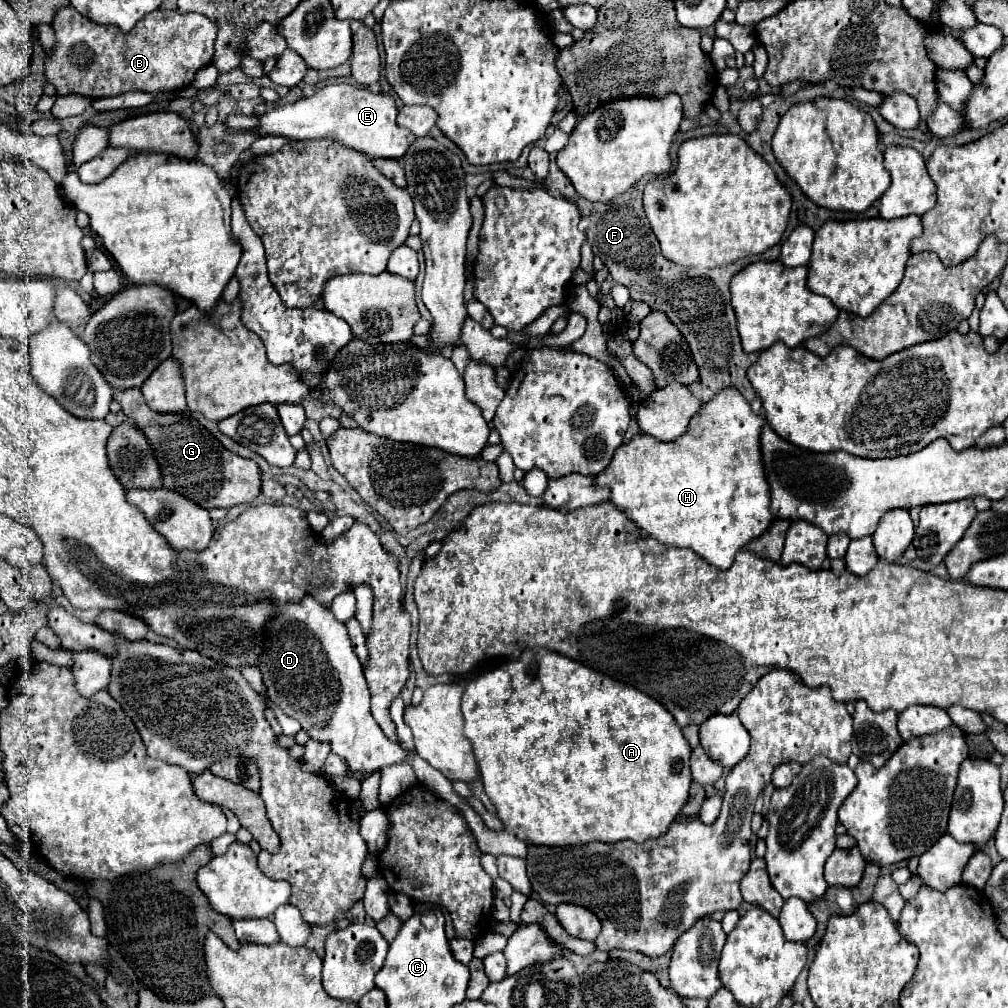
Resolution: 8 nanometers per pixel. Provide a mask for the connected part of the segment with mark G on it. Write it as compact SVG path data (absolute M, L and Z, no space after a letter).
M140 388L134 390L116 390L114 400L122 404L122 412L136 422L136 426L150 440L152 450L156 452L164 488L184 494L202 508L232 508L236 504L252 502L260 494L260 468L254 460L240 458L226 450L208 430L204 430L198 420L188 414L154 414L142 402Z

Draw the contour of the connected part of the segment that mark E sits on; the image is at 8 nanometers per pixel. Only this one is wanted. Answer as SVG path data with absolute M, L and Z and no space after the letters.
M332 84L324 86L310 98L300 98L292 104L276 106L270 112L260 114L258 124L252 130L240 128L232 132L256 132L260 136L284 136L292 140L330 136L372 158L402 160L410 146L410 130L396 126L396 112L398 108L390 94L372 94L370 90L352 84Z

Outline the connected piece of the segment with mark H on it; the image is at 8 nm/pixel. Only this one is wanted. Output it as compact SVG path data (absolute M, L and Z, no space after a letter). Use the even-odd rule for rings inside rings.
M730 386L730 388L726 388L726 390L720 390L710 402L706 402L704 406L700 406L698 414L690 420L688 430L686 430L682 436L678 436L676 440L672 440L672 442L658 442L658 440L650 438L650 436L638 434L636 438L632 438L628 444L622 444L622 446L616 450L610 466L608 466L602 474L596 476L596 482L598 482L598 486L604 486L604 488L610 488L610 490L612 490L610 500L612 500L618 508L622 508L622 510L628 514L630 520L634 520L634 522L638 524L638 528L642 530L642 534L644 534L646 538L654 538L654 540L658 540L658 542L662 542L662 544L666 542L668 546L690 548L690 550L694 550L700 558L704 558L708 564L714 564L714 568L718 568L718 570L728 570L728 568L732 566L732 562L734 562L736 552L742 550L748 542L752 542L758 534L764 534L764 532L768 530L770 522L778 520L776 514L772 514L772 510L770 510L770 484L766 482L766 474L764 474L764 466L762 466L760 432L762 432L764 424L766 424L766 418L764 418L762 414L754 414L754 412L750 410L750 404L744 400L744 396L742 396L736 388Z

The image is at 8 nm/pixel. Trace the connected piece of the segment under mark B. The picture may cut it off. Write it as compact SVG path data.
M72 6L58 10L54 20L56 46L46 60L46 80L56 86L56 94L80 94L88 98L118 96L128 90L140 92L176 92L194 82L194 76L200 68L208 66L214 56L214 40L218 26L202 14L178 14L176 10L154 10L144 16L128 34L122 34L118 26L96 24L90 18L82 16Z

